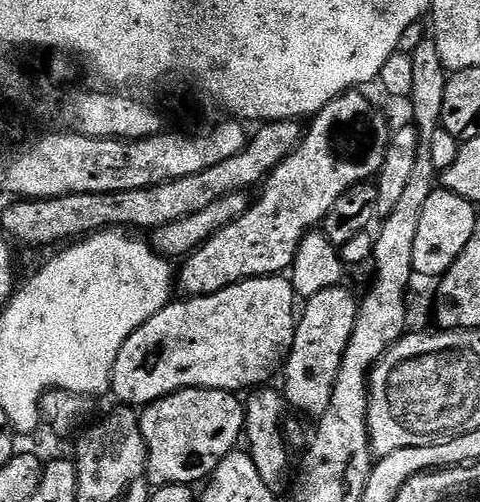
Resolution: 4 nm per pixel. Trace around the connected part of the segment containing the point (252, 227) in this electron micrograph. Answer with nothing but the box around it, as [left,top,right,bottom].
[177,89,389,296]

